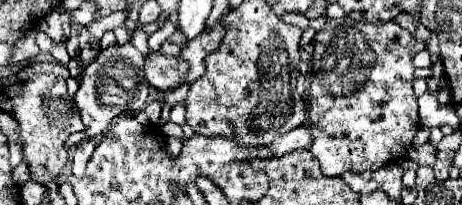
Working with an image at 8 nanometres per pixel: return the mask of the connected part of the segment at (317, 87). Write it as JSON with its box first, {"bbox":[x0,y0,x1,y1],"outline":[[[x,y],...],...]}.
{"bbox":[310,17,426,177],"outline":[[[350,17],[328,19],[326,25],[316,31],[310,71],[310,135],[312,135],[312,155],[320,161],[322,173],[326,177],[338,177],[346,171],[378,171],[380,167],[402,159],[412,145],[414,135],[420,129],[418,103],[412,89],[414,65],[412,59],[420,49],[426,49],[422,41],[416,41],[412,33],[386,21],[384,25],[372,25],[362,21],[352,21]]]}

